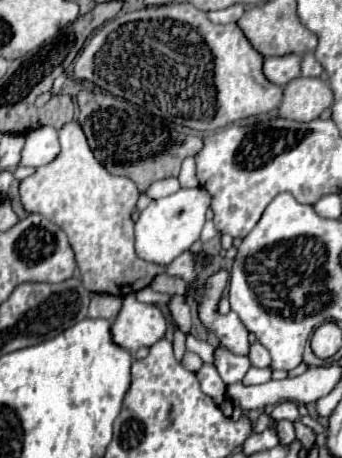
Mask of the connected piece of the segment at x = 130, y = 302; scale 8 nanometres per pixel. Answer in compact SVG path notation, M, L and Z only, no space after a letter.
M126 295L110 331L116 345L134 353L140 347L152 347L164 337L166 317L156 305L146 305L140 303L136 295Z

